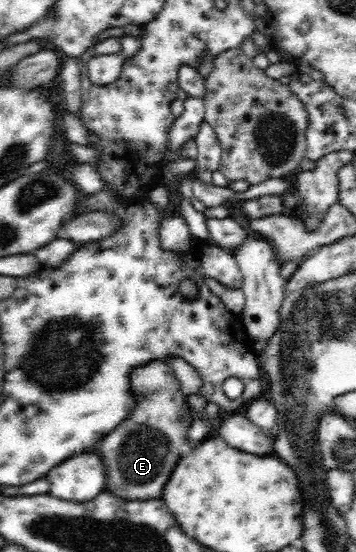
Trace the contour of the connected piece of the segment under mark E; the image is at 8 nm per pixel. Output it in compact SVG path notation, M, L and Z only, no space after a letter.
M161 359L133 367L129 388L133 402L127 419L101 437L99 445L106 467L106 488L120 499L159 499L189 441L192 415L188 395L181 388L175 371Z

